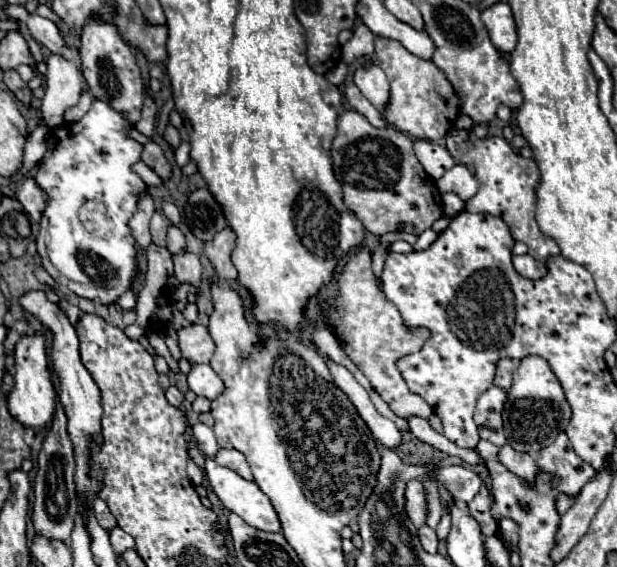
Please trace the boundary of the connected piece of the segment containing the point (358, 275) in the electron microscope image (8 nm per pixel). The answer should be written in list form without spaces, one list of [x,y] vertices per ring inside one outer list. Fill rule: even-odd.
[[[361,247],[355,255],[351,255],[349,263],[341,271],[337,279],[337,297],[333,299],[333,311],[329,315],[329,325],[337,329],[337,339],[343,347],[343,351],[349,355],[349,359],[363,371],[363,375],[371,381],[375,391],[383,397],[383,401],[389,403],[395,415],[399,417],[429,417],[433,409],[423,401],[417,393],[411,393],[407,389],[407,383],[403,381],[397,361],[405,355],[417,353],[427,337],[431,337],[429,329],[407,329],[399,309],[387,301],[381,281],[375,277],[371,269],[371,249]]]

